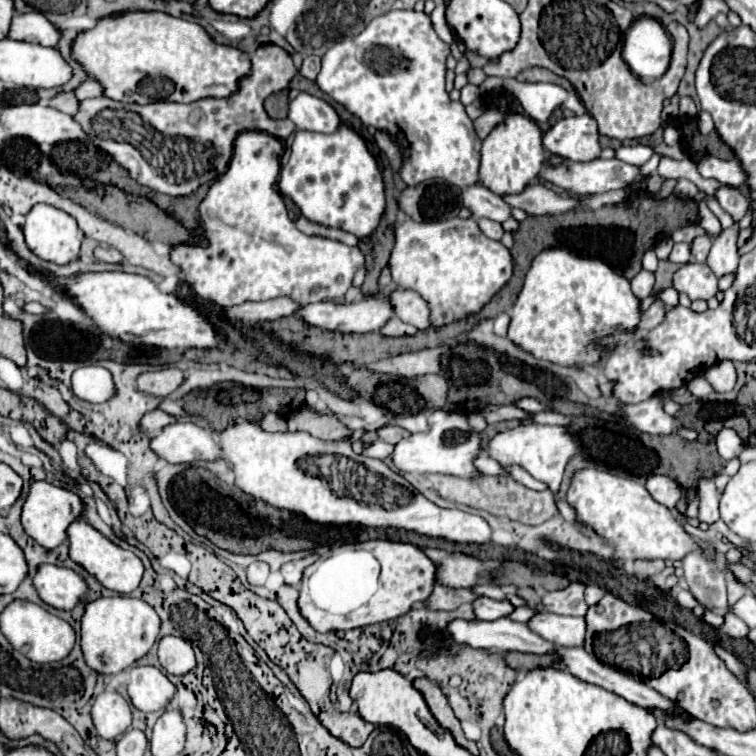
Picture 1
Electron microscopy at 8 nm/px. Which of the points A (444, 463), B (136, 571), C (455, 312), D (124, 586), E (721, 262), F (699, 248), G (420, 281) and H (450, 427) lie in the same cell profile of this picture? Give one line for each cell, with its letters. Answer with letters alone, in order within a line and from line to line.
A H
B D
C G
E
F

